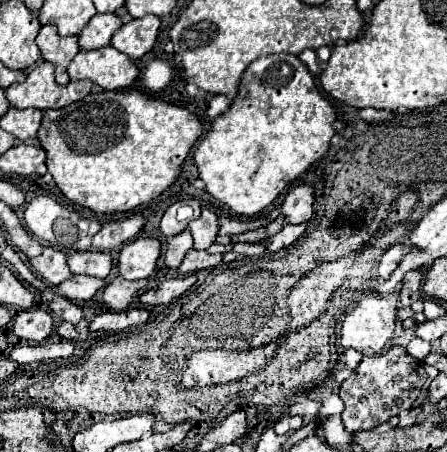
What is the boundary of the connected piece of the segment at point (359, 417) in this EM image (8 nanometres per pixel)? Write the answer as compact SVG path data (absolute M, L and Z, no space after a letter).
M390 347L390 351L380 355L366 355L356 371L342 383L340 399L344 401L342 423L346 431L374 429L380 423L386 423L390 417L400 415L410 409L418 399L422 385L426 381L426 371L418 359L408 355L404 347Z

